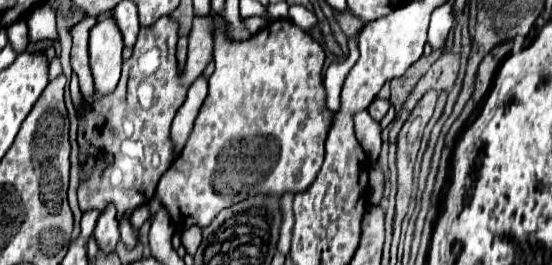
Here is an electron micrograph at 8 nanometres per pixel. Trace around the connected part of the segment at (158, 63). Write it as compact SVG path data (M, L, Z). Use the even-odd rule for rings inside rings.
M169 16L159 18L149 29L141 29L133 47L133 53L130 59L123 62L121 77L117 89L111 95L95 95L93 101L87 101L87 115L79 123L79 147L81 153L93 153L97 157L97 165L91 173L89 179L85 179L79 185L79 207L87 211L87 207L103 211L107 203L115 203L117 207L117 219L119 219L119 229L121 229L121 239L125 241L127 247L135 245L135 233L129 223L129 211L133 207L145 205L157 187L157 181L161 175L167 171L169 163L173 161L173 145L169 143L169 127L173 121L173 115L177 113L177 107L185 101L189 83L185 83L185 75L177 71L176 47L178 42L178 24ZM109 151L115 155L113 165L105 167L101 163L101 155Z

